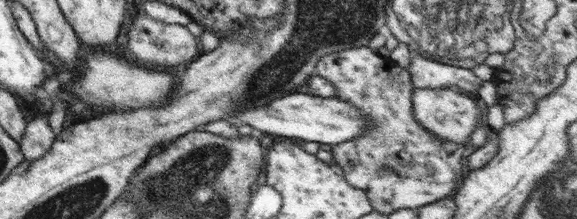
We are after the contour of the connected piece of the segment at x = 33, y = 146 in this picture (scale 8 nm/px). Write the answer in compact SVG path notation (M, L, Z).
M42 116L29 121L22 135L21 150L26 161L40 159L51 148L56 139L56 133L48 122L49 117Z

